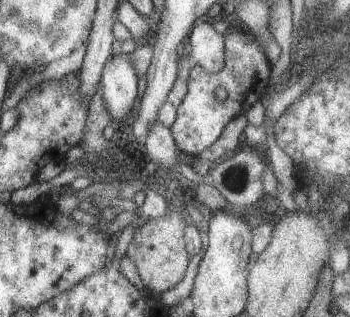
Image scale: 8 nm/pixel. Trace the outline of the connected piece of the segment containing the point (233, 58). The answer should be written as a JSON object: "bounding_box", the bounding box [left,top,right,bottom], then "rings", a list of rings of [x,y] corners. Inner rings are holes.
{"bounding_box":[170,17,270,156],"rings":[[[231,17],[229,27],[224,34],[225,65],[221,71],[211,73],[201,66],[195,66],[188,77],[187,90],[181,105],[177,108],[177,117],[170,130],[180,152],[198,156],[204,149],[215,143],[225,126],[238,115],[245,112],[256,102],[261,101],[269,87],[270,61],[261,40],[250,29],[244,29],[240,20]],[[218,87],[228,91],[228,98],[220,102],[214,94]]]}

